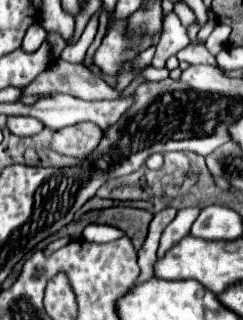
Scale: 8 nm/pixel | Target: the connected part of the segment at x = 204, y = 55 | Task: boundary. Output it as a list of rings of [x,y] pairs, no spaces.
[[[193,44],[191,48],[181,50],[177,56],[179,56],[179,60],[187,60],[187,62],[203,62],[203,64],[209,64],[209,66],[219,68],[215,56],[209,54],[209,50],[207,50],[205,46],[197,46],[197,44]]]

